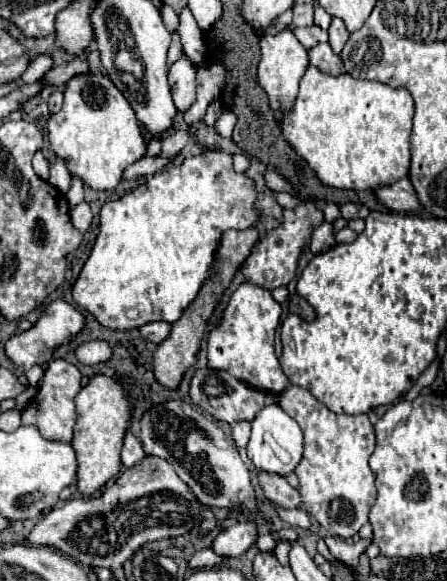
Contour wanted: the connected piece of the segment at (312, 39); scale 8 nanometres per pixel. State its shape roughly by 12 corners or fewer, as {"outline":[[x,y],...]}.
{"outline":[[292,28],[306,50],[328,40],[322,28]]}

